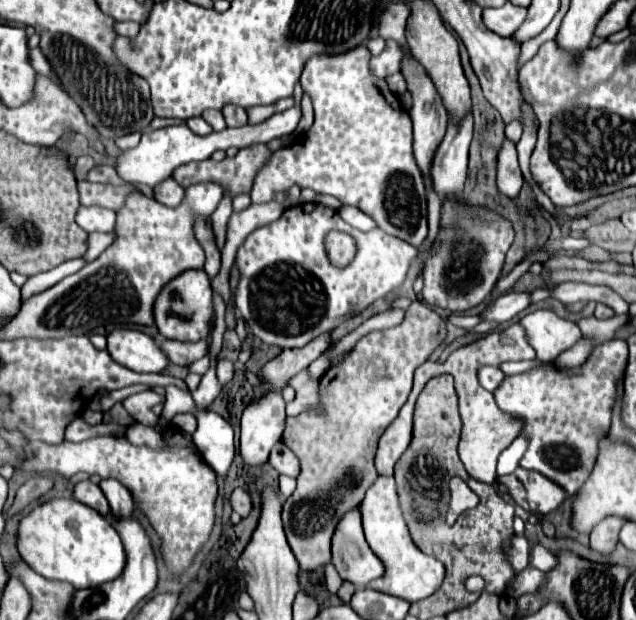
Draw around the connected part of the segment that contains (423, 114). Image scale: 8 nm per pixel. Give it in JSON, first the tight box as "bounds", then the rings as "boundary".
{"bounds":[401,58,447,188],"boundary":[[[403,58],[401,62],[401,72],[407,80],[407,88],[409,92],[413,94],[413,108],[411,108],[411,120],[413,120],[413,156],[415,156],[415,162],[423,174],[423,180],[425,180],[425,186],[431,188],[431,166],[433,166],[433,156],[439,148],[439,144],[443,142],[445,138],[445,132],[447,132],[447,112],[443,108],[443,102],[433,86],[433,82],[427,78],[423,66],[419,62],[413,60],[407,60]]]}

